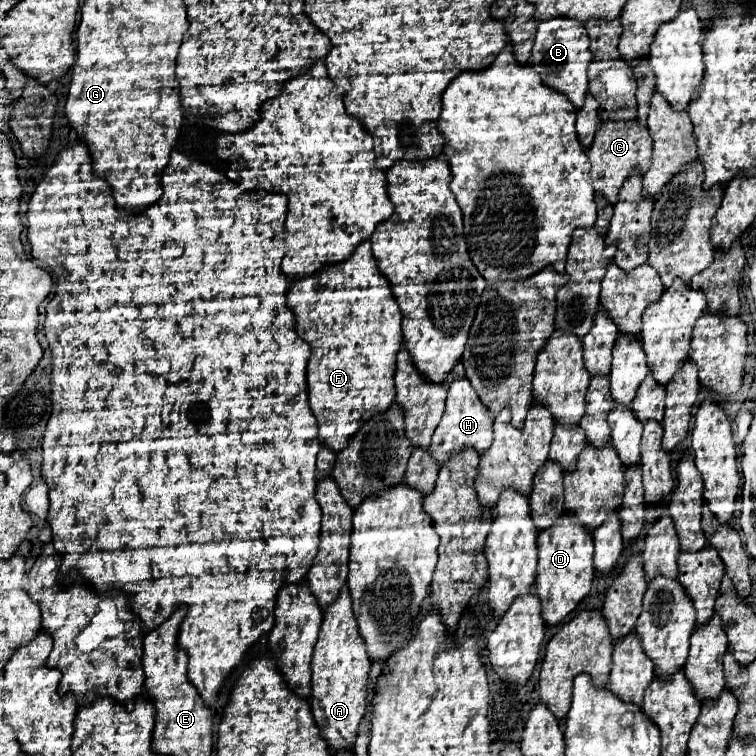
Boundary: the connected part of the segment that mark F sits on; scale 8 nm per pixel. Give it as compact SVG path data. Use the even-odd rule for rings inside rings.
M362 242L346 262L330 264L308 278L292 282L286 306L294 314L298 336L312 348L308 360L308 402L318 420L318 440L330 450L340 452L372 414L388 410L394 402L396 354L402 348L400 308L392 296L390 282L376 266L370 242Z

